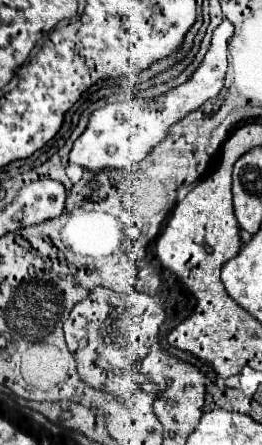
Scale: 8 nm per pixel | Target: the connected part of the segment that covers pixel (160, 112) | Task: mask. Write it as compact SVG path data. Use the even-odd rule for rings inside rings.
M223 19L217 29L213 31L211 45L197 67L197 71L189 77L185 85L179 85L175 89L165 91L163 95L155 97L153 101L145 101L141 97L131 97L129 101L119 101L119 103L109 103L89 117L89 125L83 131L83 135L75 141L71 153L69 153L69 163L87 167L91 171L101 171L105 167L117 167L125 169L133 163L139 163L145 153L149 153L165 135L167 129L179 121L183 115L189 111L199 109L207 99L215 97L225 79L227 71L227 41L233 35L233 25L229 19Z

